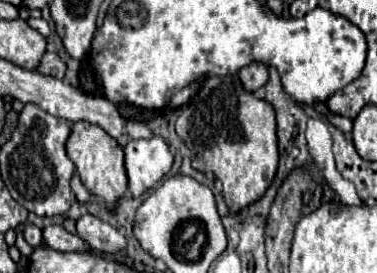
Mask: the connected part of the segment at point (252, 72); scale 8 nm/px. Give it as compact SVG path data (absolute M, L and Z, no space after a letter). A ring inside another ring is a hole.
M253 62L253 64L249 64L249 66L245 66L245 68L239 70L239 78L241 78L243 88L245 88L247 92L255 92L255 90L259 90L261 86L265 86L265 82L267 82L267 78L269 78L267 66L261 64L261 62Z

